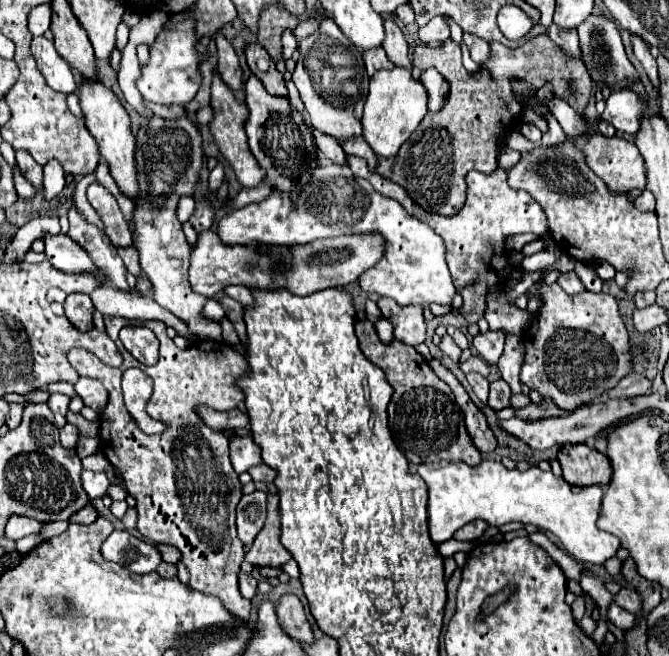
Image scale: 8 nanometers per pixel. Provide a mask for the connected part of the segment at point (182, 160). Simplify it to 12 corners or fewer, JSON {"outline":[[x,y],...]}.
{"outline":[[152,115],[136,135],[134,247],[154,301],[222,341],[188,283],[176,219],[194,195],[202,137]]}

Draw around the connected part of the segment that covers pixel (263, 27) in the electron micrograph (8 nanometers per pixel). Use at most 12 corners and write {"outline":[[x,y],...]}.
{"outline":[[278,11],[262,13],[258,43],[274,61],[282,57],[282,31],[298,19]]}

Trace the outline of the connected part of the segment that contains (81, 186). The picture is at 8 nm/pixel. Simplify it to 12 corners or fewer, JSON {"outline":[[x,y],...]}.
{"outline":[[94,173],[78,179],[74,205],[90,223],[102,227],[86,199],[86,187],[96,181]]}

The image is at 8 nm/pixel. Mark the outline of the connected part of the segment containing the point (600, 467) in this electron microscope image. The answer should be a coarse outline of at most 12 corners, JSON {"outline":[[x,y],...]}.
{"outline":[[588,445],[558,453],[570,485],[608,485],[610,459]]}

